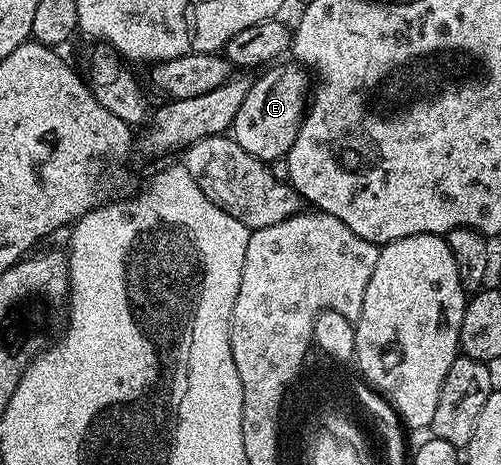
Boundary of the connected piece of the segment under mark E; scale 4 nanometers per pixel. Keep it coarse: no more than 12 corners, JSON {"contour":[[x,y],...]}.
{"contour":[[271,66],[236,113],[232,138],[269,165],[292,149],[312,83]]}

